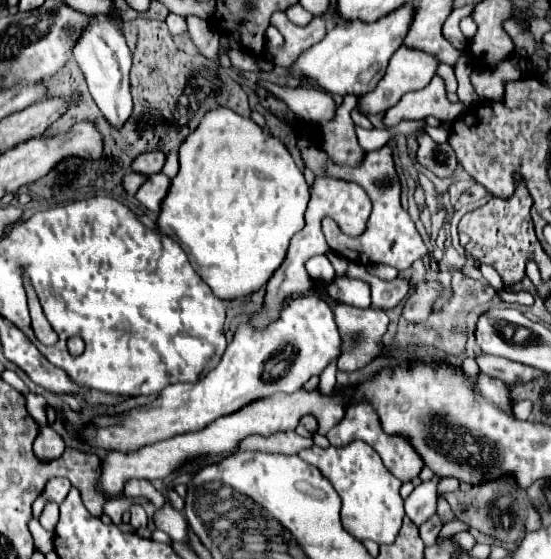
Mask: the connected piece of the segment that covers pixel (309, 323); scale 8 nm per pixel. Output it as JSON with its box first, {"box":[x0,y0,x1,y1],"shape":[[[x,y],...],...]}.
{"box":[85,296,343,450],"shape":[[[319,296],[289,298],[279,318],[265,328],[255,328],[251,322],[243,322],[221,362],[195,384],[181,382],[167,386],[159,400],[145,408],[125,412],[123,416],[93,418],[91,426],[85,430],[87,442],[109,450],[137,450],[149,442],[203,430],[217,418],[229,416],[251,402],[279,392],[297,392],[311,376],[321,376],[331,360],[341,356],[341,346],[343,338],[327,300]]]}

